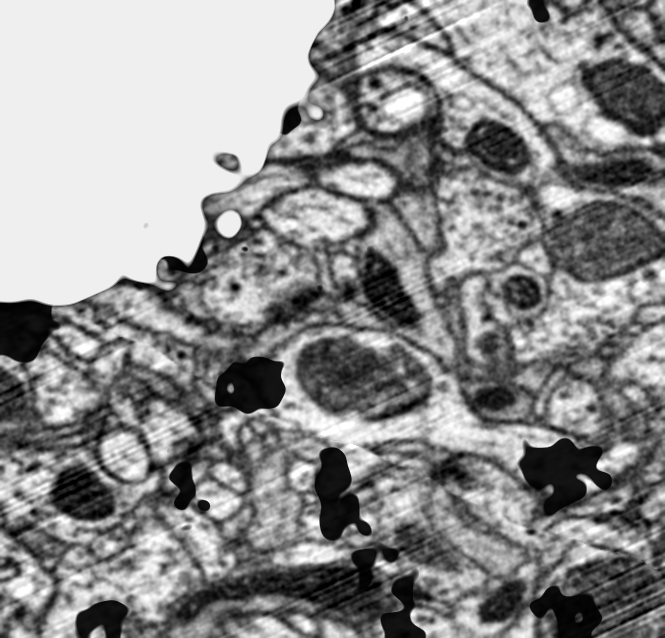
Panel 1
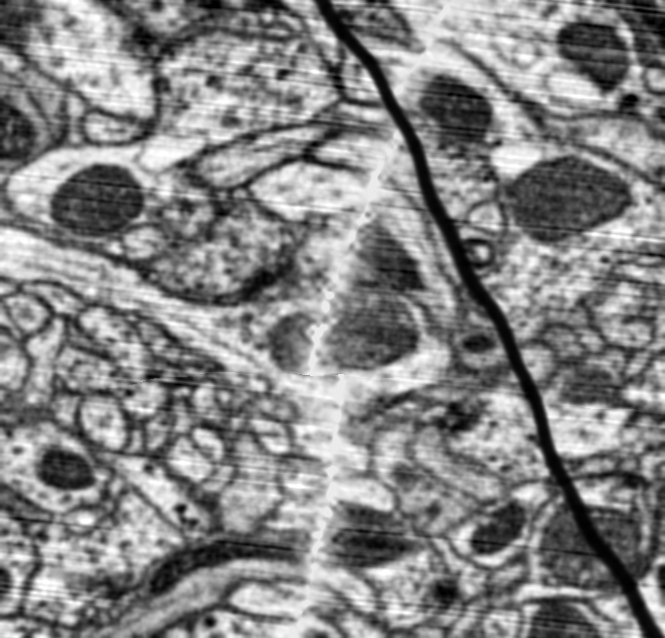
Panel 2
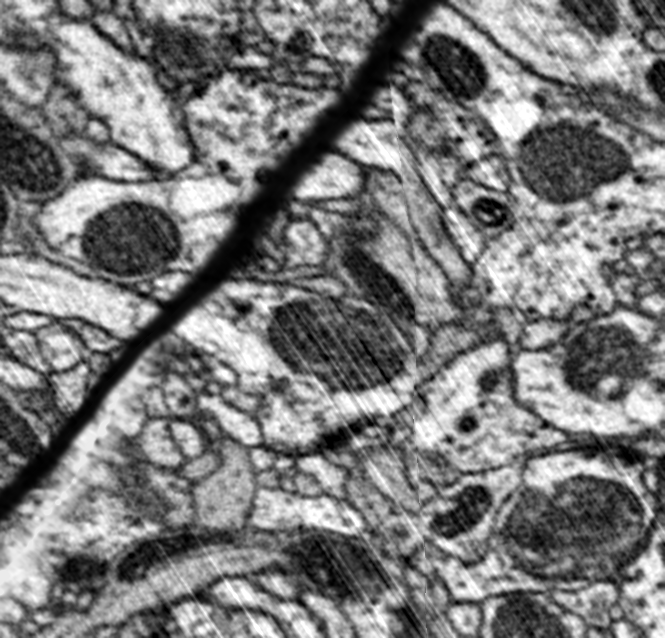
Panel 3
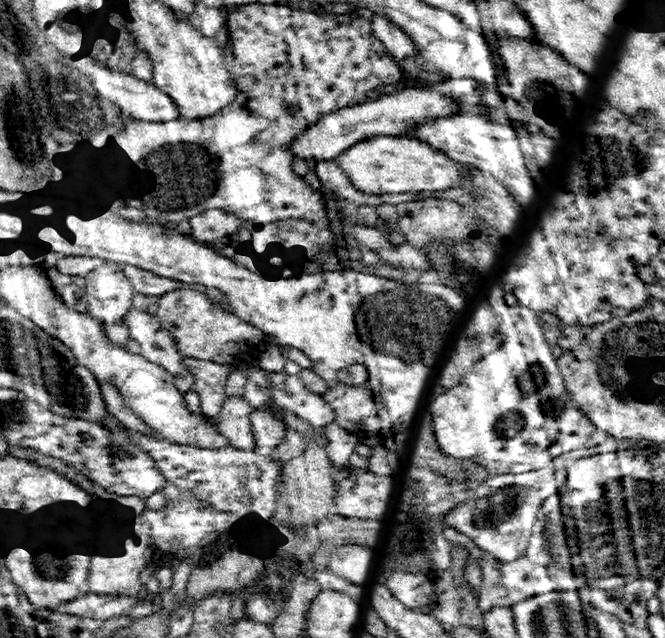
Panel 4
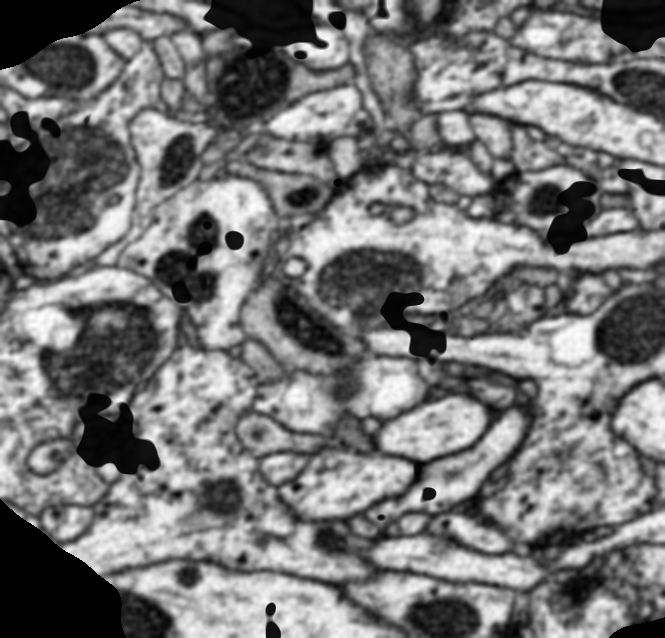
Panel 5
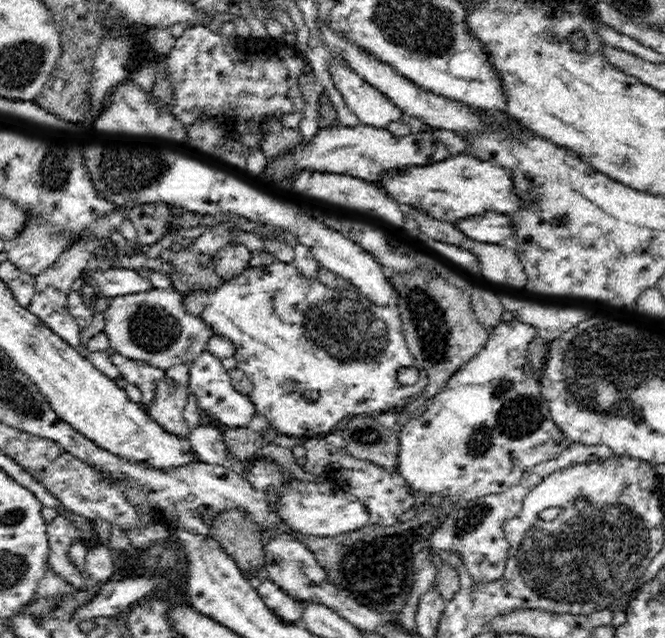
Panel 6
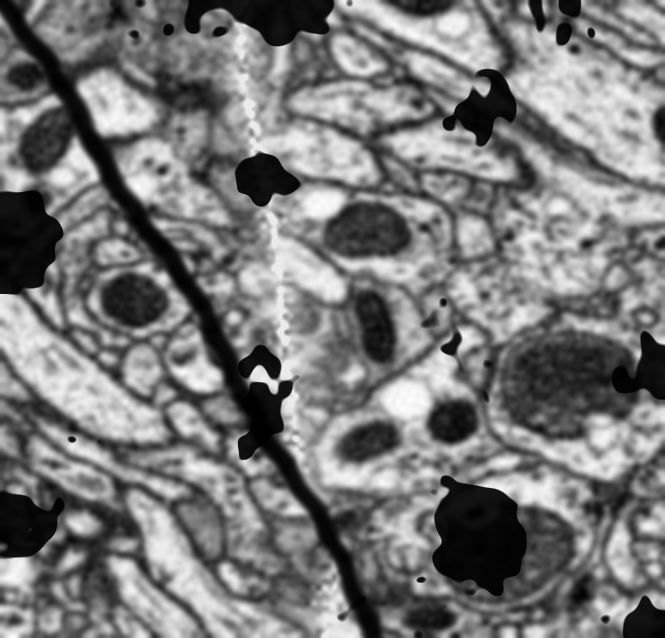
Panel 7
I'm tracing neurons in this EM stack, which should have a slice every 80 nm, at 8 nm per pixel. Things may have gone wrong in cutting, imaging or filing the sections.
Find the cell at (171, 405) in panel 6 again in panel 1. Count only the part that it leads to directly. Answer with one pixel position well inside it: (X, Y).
(217, 503)

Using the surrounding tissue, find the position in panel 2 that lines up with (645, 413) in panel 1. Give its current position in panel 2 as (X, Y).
(609, 371)

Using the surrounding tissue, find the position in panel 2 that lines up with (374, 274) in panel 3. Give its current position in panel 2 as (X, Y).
(386, 253)

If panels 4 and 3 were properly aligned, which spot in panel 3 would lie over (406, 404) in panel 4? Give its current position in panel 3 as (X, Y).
(329, 421)

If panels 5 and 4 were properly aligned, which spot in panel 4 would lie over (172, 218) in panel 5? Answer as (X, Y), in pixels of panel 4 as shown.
(532, 452)

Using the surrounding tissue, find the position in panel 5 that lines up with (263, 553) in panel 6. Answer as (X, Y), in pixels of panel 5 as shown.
(354, 53)

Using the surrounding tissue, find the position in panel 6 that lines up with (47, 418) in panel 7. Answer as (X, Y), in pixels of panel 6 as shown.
(85, 453)

